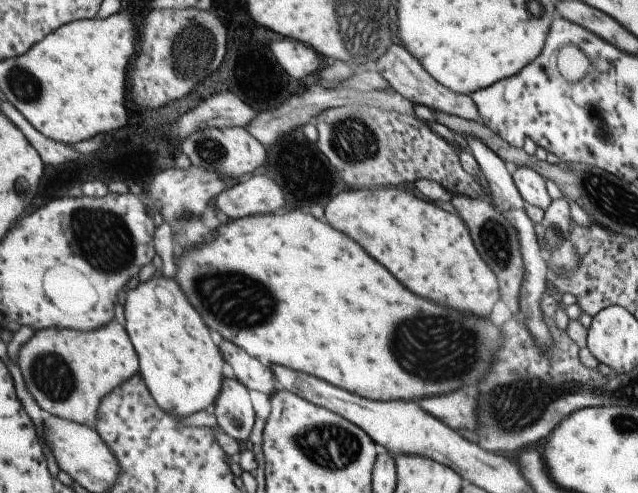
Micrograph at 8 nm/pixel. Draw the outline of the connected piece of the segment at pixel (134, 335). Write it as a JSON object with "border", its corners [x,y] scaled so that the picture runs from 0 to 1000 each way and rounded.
{"border":[[[248,560],[197,584],[194,663],[215,722],[218,765],[243,822],[288,848],[335,819],[350,777],[343,708],[273,562]]]}

